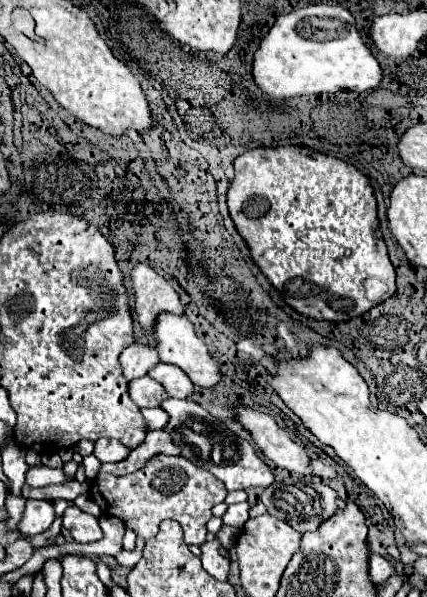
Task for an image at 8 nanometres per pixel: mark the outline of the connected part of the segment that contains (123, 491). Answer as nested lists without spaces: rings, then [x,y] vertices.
[[[158,454],[158,458],[152,458],[146,468],[128,476],[100,472],[90,486],[90,496],[100,510],[120,518],[144,540],[156,536],[164,518],[176,518],[184,530],[184,542],[198,546],[206,540],[206,522],[212,518],[212,506],[224,502],[226,494],[226,486],[208,470],[198,468],[188,458],[164,454]]]

